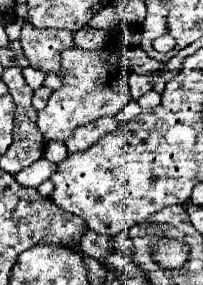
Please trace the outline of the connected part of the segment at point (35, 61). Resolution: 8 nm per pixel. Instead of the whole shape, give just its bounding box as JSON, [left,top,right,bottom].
[21,21,73,75]

